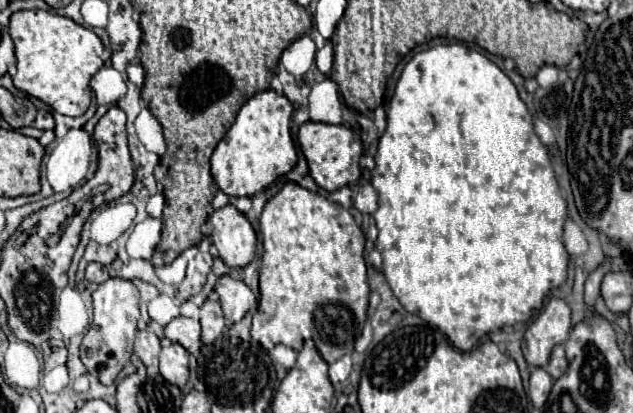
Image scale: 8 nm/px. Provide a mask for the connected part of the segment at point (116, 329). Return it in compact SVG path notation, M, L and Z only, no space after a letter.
M108 279L106 283L98 285L92 293L94 299L94 319L92 327L82 339L80 345L80 359L90 375L94 375L102 385L114 383L118 373L130 363L132 355L132 341L136 335L136 323L140 319L140 295L134 283L124 279Z

